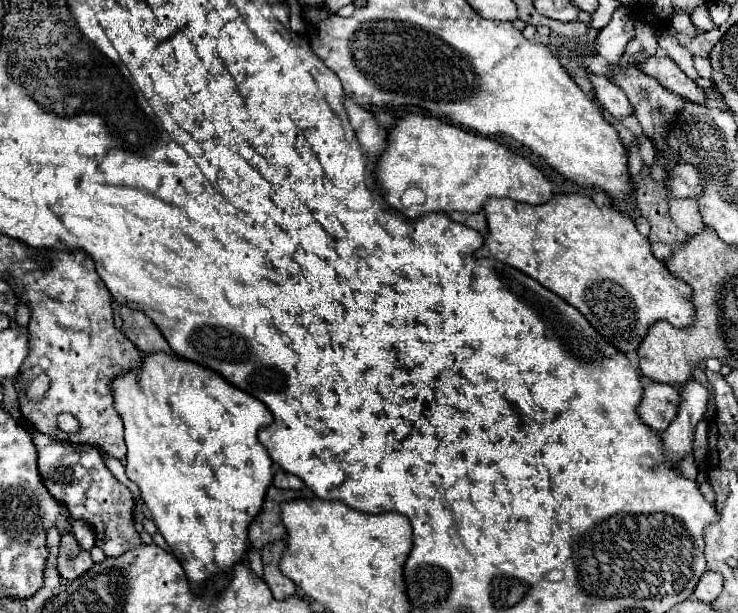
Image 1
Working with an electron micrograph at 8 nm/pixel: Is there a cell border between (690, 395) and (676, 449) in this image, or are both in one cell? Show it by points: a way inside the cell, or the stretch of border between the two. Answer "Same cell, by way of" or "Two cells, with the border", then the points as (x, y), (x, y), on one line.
Same cell, by way of (686, 407), (684, 420)

